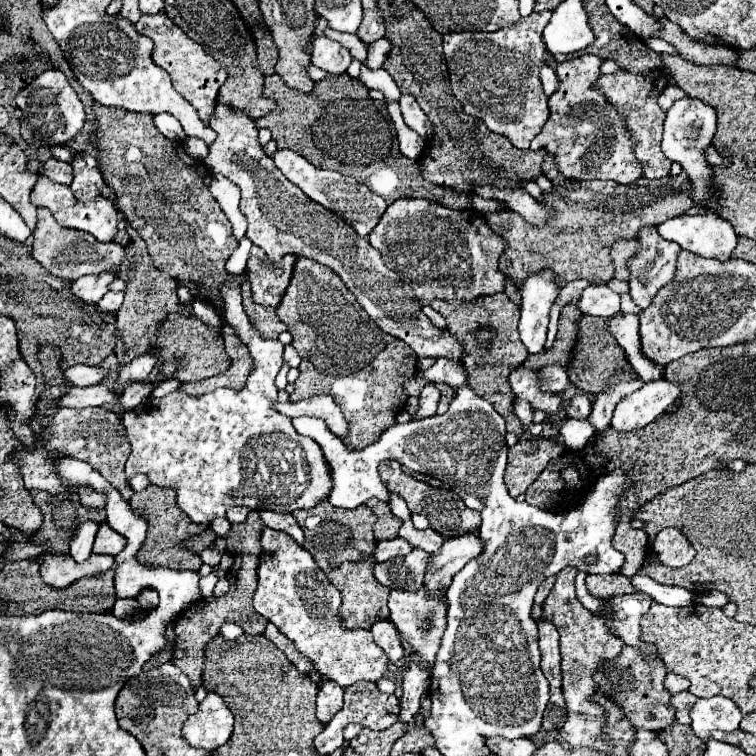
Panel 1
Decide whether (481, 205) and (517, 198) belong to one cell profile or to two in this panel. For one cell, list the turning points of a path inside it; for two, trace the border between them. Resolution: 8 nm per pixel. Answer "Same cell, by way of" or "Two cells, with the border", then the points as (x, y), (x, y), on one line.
Two cells, with the border (475, 195), (478, 195), (480, 196), (480, 198), (483, 199), (497, 200), (499, 201), (499, 203), (504, 203), (507, 206), (507, 209)

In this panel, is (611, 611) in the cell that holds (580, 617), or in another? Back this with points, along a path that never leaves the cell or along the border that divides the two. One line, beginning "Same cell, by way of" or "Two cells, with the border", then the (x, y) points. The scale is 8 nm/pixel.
Two cells, with the border (595, 614), (599, 619), (603, 619), (607, 629), (616, 638), (624, 641), (625, 645)

